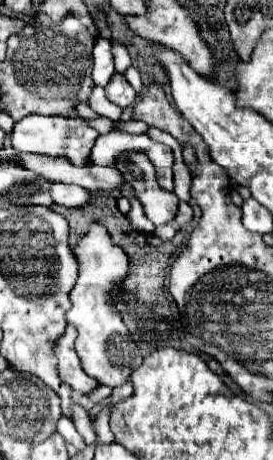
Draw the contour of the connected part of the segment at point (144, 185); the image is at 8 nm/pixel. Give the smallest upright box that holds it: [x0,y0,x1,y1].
[115,151,179,225]

